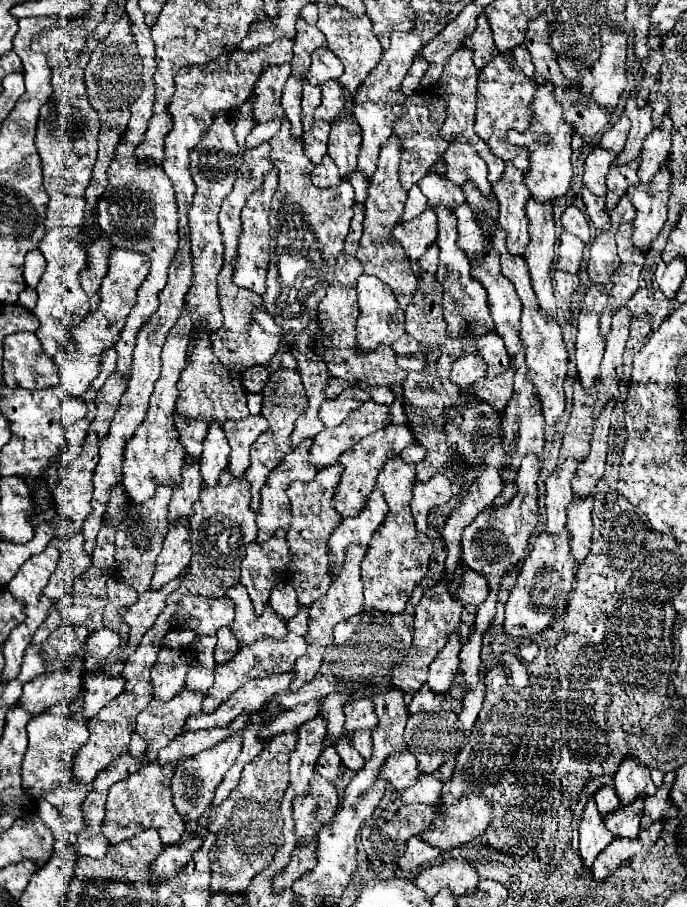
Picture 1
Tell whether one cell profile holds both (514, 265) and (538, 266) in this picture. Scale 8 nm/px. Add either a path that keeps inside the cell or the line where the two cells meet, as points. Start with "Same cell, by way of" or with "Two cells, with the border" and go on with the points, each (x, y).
Two cells, with the border (523, 257), (529, 269), (533, 290), (535, 291), (535, 294), (538, 298), (538, 307), (540, 307), (541, 312), (543, 312), (543, 314), (556, 317)

